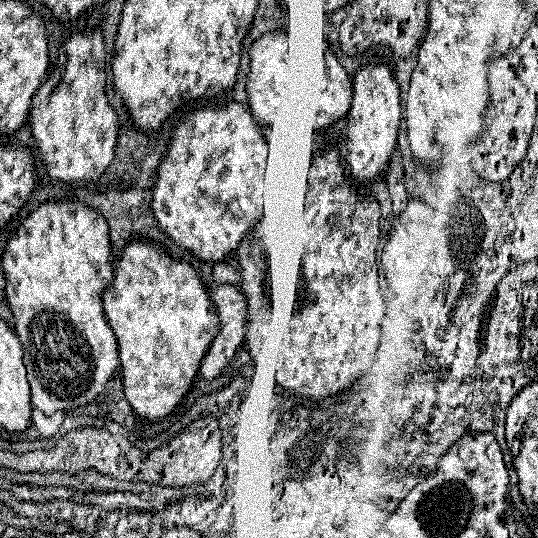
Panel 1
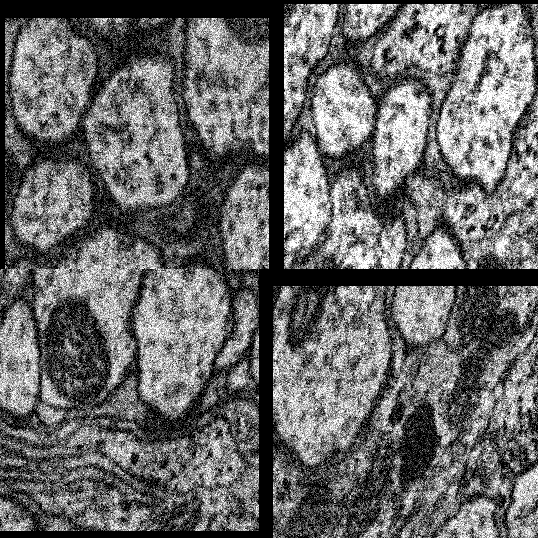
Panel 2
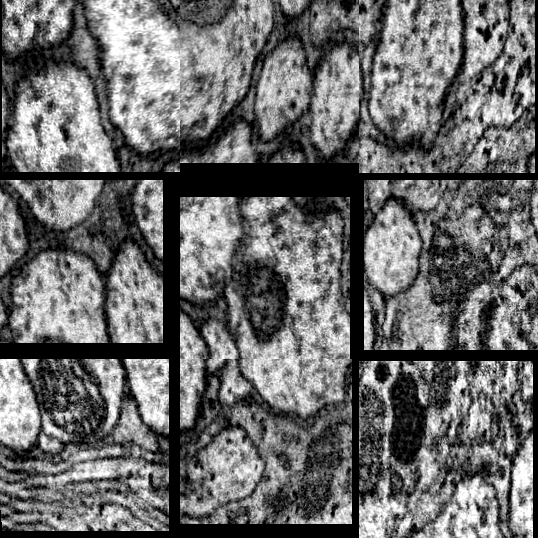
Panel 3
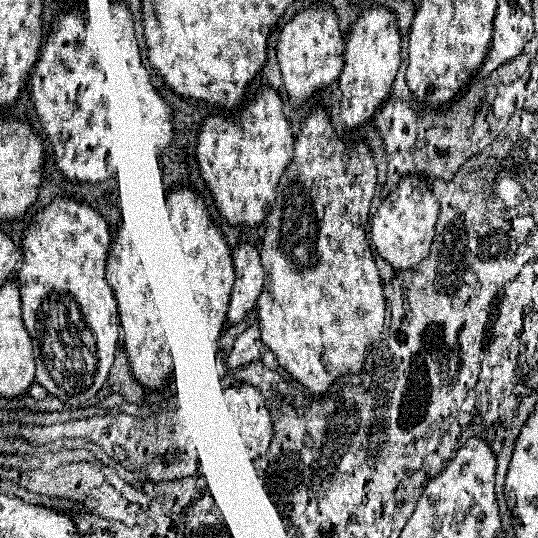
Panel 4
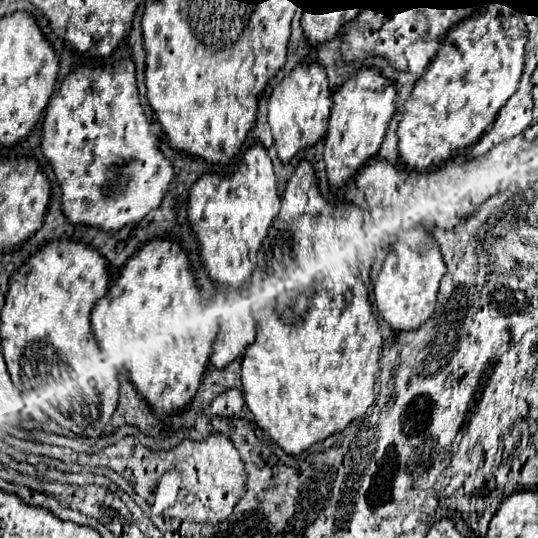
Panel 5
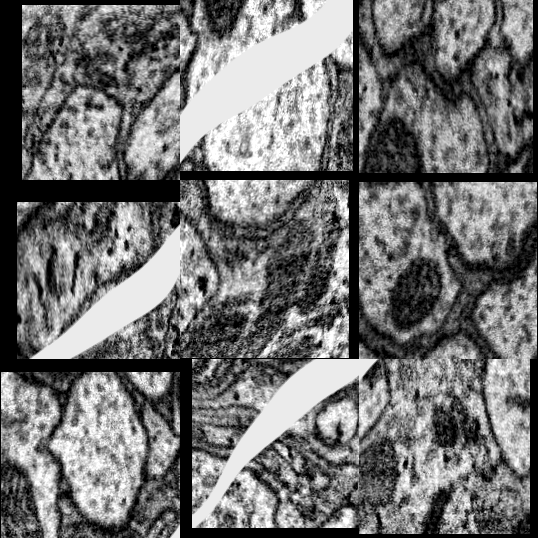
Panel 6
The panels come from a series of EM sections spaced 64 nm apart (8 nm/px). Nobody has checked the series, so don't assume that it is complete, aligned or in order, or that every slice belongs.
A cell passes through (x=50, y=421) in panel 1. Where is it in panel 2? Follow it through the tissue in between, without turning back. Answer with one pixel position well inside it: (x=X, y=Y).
(x=51, y=417)

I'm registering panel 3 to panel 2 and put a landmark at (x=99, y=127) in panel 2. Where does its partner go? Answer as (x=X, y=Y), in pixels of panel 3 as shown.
(x=28, y=161)

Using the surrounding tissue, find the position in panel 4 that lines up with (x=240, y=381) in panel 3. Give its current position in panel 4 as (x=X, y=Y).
(x=259, y=345)

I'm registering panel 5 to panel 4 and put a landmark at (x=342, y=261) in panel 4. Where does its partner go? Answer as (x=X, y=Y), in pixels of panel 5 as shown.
(x=344, y=332)

